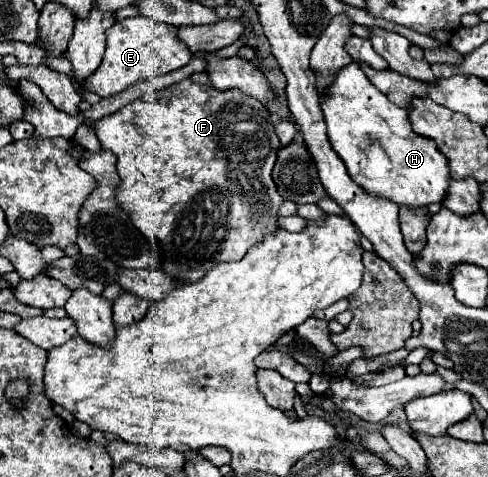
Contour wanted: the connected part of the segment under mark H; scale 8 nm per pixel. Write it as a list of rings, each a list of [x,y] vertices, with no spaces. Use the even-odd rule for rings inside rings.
[[[349,63],[337,71],[335,79],[321,91],[319,105],[325,115],[333,151],[343,159],[349,175],[363,189],[413,209],[441,203],[445,185],[451,179],[445,155],[437,151],[433,139],[413,135],[407,109],[393,105],[371,85],[357,63]]]

